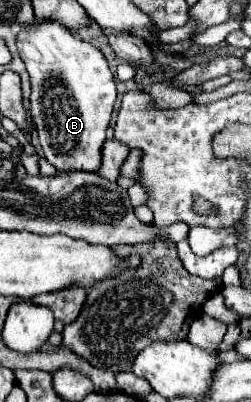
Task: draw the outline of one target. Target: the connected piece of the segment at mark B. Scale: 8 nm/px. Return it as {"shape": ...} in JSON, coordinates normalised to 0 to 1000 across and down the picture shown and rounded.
{"shape":[[[151,45],[127,60],[88,60],[88,75],[72,80],[64,95],[64,114],[120,184],[120,209],[127,209],[120,279],[143,308],[175,393],[207,413],[223,413],[231,428],[255,423],[382,428],[398,418],[398,363],[414,358],[422,313],[438,303],[438,284],[462,254],[462,209],[414,134],[343,100],[327,100],[311,85],[295,85],[247,55],[151,50]]]}

